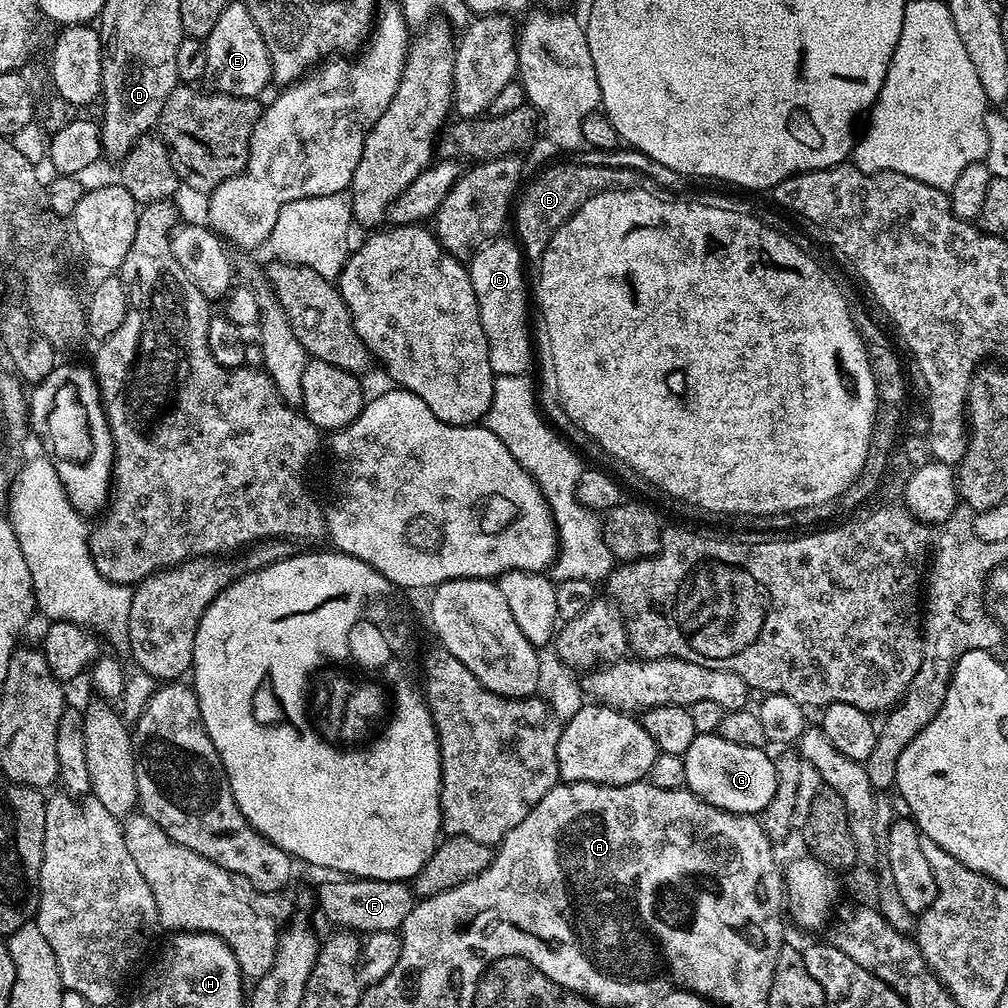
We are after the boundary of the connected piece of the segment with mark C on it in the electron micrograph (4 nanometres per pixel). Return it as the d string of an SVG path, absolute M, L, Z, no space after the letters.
M497 238L495 240L488 241L479 248L479 250L470 257L470 263L467 265L468 273L470 274L470 282L474 286L474 294L478 298L478 310L480 311L480 317L482 318L482 330L486 334L486 342L488 343L488 353L490 354L490 366L493 373L496 376L523 376L529 371L528 367L532 364L532 340L528 337L528 300L530 304L530 296L524 293L524 264L522 259L521 249L518 247L515 239L509 238Z

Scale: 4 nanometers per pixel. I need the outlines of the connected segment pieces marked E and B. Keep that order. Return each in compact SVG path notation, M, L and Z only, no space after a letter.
M230 2L214 30L206 37L206 74L203 83L209 92L221 92L227 96L259 97L260 91L272 80L270 54L266 50L266 42L262 42L262 34L258 34L258 26L254 26L254 18L250 18L250 10L242 2Z
M552 164L527 184L528 181L514 204L514 236L523 255L532 262L539 262L552 235L590 198L614 190L625 192L650 188L647 178L639 176L632 168L603 168L600 164Z

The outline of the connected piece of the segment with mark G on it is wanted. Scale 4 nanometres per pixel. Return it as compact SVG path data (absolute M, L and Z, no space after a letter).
M697 733L683 755L687 789L724 812L757 815L769 804L777 786L776 764L768 754L765 749L726 742L719 733Z

